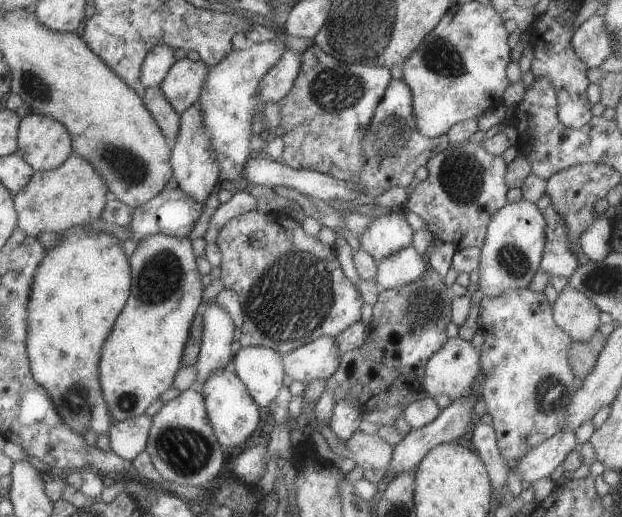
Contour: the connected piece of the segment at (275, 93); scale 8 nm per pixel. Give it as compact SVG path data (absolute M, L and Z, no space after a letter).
M285 48L283 56L279 58L276 66L273 66L259 82L259 96L263 104L277 102L289 93L295 85L295 80L299 76L299 66L301 66L301 55L295 54L289 48Z

